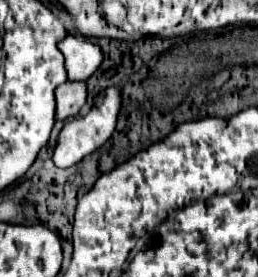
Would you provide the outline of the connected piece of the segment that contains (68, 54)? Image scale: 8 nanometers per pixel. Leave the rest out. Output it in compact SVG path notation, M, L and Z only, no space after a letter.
M67 35L61 41L59 51L65 55L69 81L87 81L103 61L101 47L83 35Z

